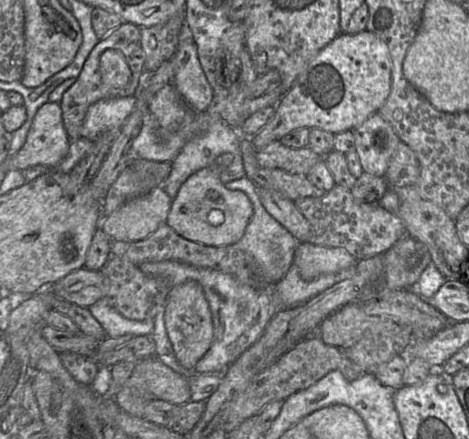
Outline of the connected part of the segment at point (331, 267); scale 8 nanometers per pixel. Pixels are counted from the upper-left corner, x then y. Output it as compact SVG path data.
M306 242L299 243L293 264L303 280L312 281L321 275L349 268L356 262L357 259L344 248L324 247Z

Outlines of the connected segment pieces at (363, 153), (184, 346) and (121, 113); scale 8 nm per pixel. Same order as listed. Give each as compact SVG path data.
M374 113L352 131L363 171L375 176L385 176L388 162L401 142L392 125L381 115Z
M187 281L169 291L164 323L178 362L186 369L195 369L198 361L210 349L214 337L212 314L203 288L198 282Z
M114 97L95 102L86 113L81 137L94 141L105 131L119 131L135 105L136 97Z

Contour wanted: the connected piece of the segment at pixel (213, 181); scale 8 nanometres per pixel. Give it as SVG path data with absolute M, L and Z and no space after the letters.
M211 168L190 176L172 201L167 225L180 237L205 246L229 247L240 241L253 215L249 198L240 191L231 191Z

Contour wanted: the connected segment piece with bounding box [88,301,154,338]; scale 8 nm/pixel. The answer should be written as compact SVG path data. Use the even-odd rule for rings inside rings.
M99 301L88 308L109 338L123 335L152 336L153 321L135 321L125 318L106 301Z

